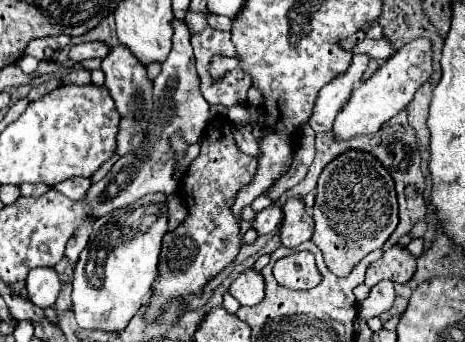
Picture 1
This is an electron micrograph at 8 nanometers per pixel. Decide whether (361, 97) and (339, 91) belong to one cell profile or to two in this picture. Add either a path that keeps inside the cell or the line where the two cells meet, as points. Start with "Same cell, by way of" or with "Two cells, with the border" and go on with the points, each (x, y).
Two cells, with the border (331, 132), (336, 115), (348, 102), (355, 86), (361, 82)

